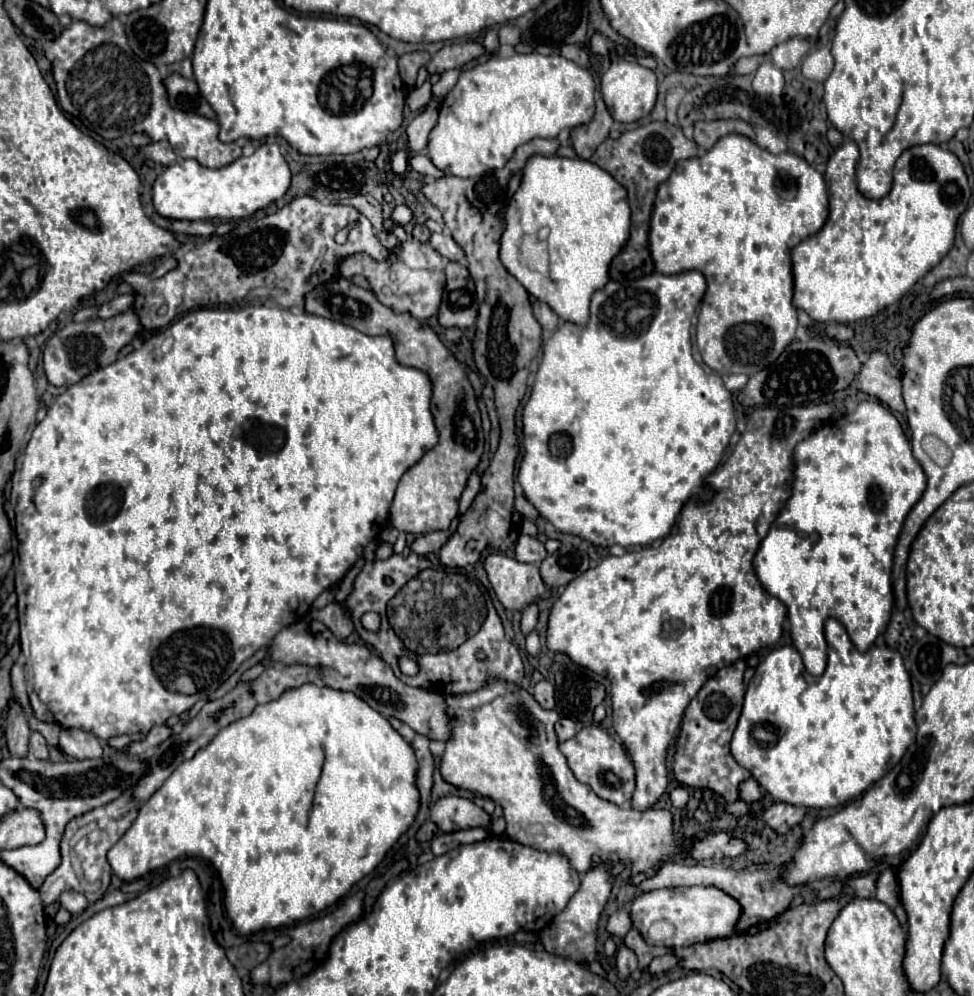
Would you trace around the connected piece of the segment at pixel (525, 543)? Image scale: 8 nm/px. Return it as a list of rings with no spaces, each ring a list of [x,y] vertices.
[[[521,535],[515,545],[515,559],[521,563],[541,563],[545,559],[547,551],[543,543],[539,543],[535,537]]]

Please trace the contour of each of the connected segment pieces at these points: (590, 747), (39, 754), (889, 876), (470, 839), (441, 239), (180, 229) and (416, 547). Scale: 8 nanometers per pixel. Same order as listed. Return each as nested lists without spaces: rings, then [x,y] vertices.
[[[591,725],[591,727],[583,727],[573,739],[561,743],[559,747],[561,753],[567,757],[569,769],[575,773],[575,777],[581,783],[589,785],[597,793],[597,797],[611,801],[619,807],[629,803],[635,791],[635,769],[619,741],[611,739],[603,729]]]
[[[31,731],[29,749],[31,749],[31,755],[35,755],[37,759],[49,759],[49,747],[45,743],[45,737],[39,731]]]
[[[887,869],[877,879],[877,899],[891,909],[899,905],[899,881],[893,869]]]
[[[483,827],[477,829],[467,829],[467,831],[455,831],[455,833],[441,833],[437,837],[433,837],[431,841],[431,851],[433,855],[443,855],[459,845],[465,843],[475,843],[475,841],[483,841],[489,833]]]
[[[433,233],[431,235],[431,239],[429,239],[429,243],[431,243],[431,247],[435,249],[435,251],[439,251],[445,259],[449,259],[449,261],[463,261],[463,251],[461,251],[461,247],[449,237],[449,235],[443,235],[443,233]]]
[[[169,221],[167,225],[169,231],[175,233],[185,233],[185,235],[213,235],[215,233],[215,225],[209,221]]]
[[[457,519],[451,523],[449,529],[445,531],[431,531],[431,533],[425,533],[425,535],[419,535],[413,545],[411,545],[411,551],[417,553],[417,555],[427,555],[427,553],[433,553],[433,551],[439,551],[443,547],[443,543],[449,539],[449,535],[453,535],[453,531],[457,529]]]

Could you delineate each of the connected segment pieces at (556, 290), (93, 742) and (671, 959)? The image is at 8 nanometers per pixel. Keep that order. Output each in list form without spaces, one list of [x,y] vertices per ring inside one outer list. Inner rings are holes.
[[[535,155],[533,159],[529,159],[527,167],[524,167],[520,186],[507,206],[507,229],[505,235],[501,237],[501,259],[507,271],[513,273],[533,297],[547,303],[561,319],[569,319],[573,323],[585,323],[585,319],[589,319],[589,299],[593,291],[597,291],[597,287],[605,287],[605,283],[609,281],[609,263],[629,239],[629,225],[631,225],[629,217],[631,211],[625,189],[607,171],[601,171],[601,167],[581,159]],[[553,223],[559,227],[557,229],[559,233],[557,235],[549,233],[547,237],[549,267],[557,268],[551,271],[551,277],[550,275],[545,277],[539,271],[533,271],[519,261],[519,241],[527,233],[537,233],[539,227],[547,227],[547,229],[553,227]]]
[[[61,729],[59,747],[73,759],[95,759],[103,753],[99,739],[81,729]]]
[[[669,951],[667,955],[653,959],[651,965],[649,965],[649,971],[651,973],[663,973],[663,971],[669,971],[671,967],[675,967],[677,963],[679,963],[679,957],[673,951]]]

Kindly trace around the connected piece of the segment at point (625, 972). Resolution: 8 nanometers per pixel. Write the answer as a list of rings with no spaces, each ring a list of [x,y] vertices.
[[[621,945],[617,951],[617,975],[619,975],[619,979],[627,979],[635,969],[637,969],[637,957],[633,955],[631,949]]]

